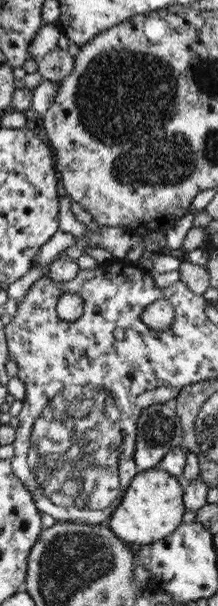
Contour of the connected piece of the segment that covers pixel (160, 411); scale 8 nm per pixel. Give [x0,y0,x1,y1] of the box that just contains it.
[135,403,183,472]

